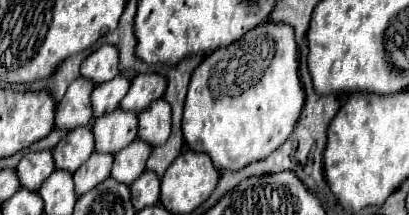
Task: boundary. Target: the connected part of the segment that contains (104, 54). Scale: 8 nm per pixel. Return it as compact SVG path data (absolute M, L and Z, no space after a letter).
M101 45L81 65L81 75L93 83L111 81L119 75L119 51L115 45Z

